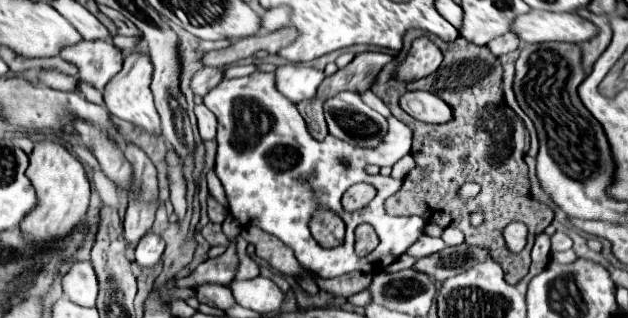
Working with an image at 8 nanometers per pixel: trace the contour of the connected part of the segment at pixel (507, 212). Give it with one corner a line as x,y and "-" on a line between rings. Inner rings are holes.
436,35
430,39
442,49
444,61
436,73
422,77
418,81
406,83
396,79
396,69
382,71
378,75
378,83
374,93
388,103
390,111
396,119
406,123
414,131
412,155
416,159
416,167
404,177
402,189
386,201
386,211
390,215
422,215
424,203
430,207
430,221
442,227
458,227
466,235
466,243
486,247
492,253
492,259
498,261
506,273
508,283
518,283
530,267
530,251
534,245
534,237
542,233
554,219
552,207
530,197
530,179
528,165
524,163
524,155
530,149
530,135
522,119
506,105
502,91
502,63
492,55
488,47
478,47
468,43
464,37
458,37
452,43
440,41
-
406,91
432,91
440,95
452,109
452,119
442,125
430,125
418,121
402,111
400,97
-
442,135
452,137
454,147
446,149
440,145
-
464,183
478,183
482,191
474,199
460,199
458,191
-
482,211
486,221
480,227
470,225
470,213
-
522,221
528,227
528,245
520,253
512,253
506,247
502,231
514,223

